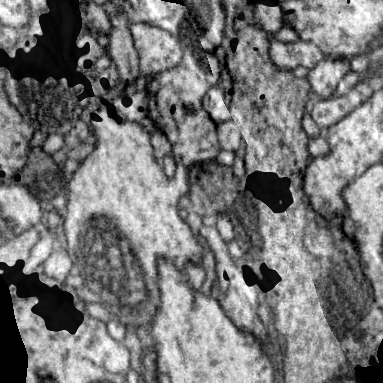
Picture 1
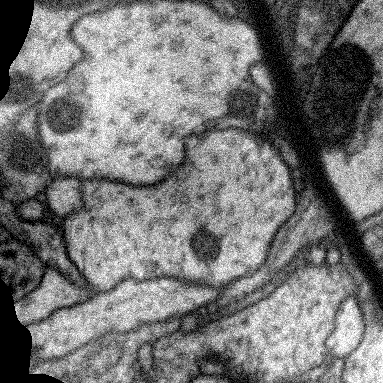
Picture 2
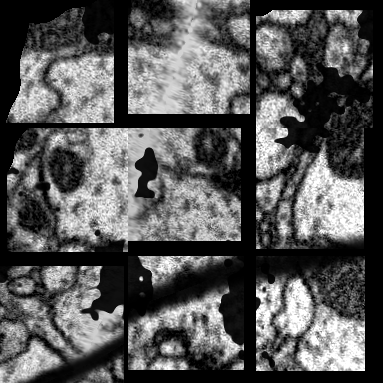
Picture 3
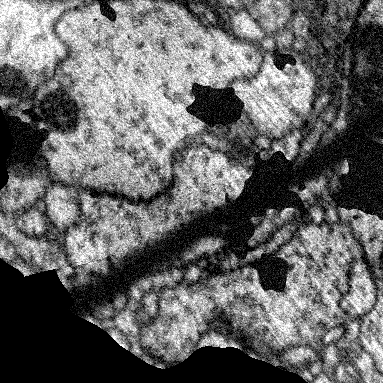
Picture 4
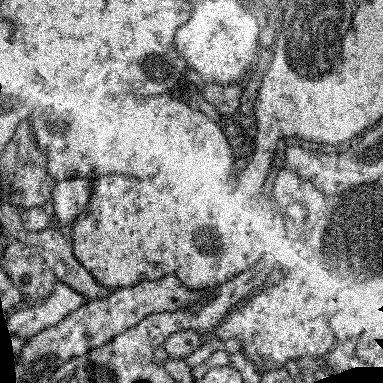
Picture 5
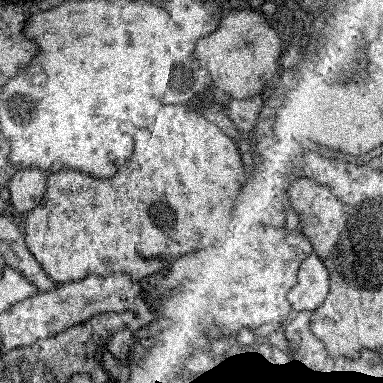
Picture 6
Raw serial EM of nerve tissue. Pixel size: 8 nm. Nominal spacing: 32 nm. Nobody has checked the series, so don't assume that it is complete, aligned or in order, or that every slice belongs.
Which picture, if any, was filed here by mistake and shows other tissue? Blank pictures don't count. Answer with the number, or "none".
1

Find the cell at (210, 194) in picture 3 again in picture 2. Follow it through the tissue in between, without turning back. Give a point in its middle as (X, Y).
(214, 219)

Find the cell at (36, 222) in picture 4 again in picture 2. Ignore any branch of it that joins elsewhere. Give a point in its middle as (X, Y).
(33, 210)

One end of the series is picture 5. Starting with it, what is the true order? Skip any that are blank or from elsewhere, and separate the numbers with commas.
5, 6, 3, 2, 4

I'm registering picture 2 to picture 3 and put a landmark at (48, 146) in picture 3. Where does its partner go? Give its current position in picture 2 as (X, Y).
(45, 98)

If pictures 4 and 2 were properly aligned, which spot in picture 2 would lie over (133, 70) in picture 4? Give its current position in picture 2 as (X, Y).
(149, 71)

